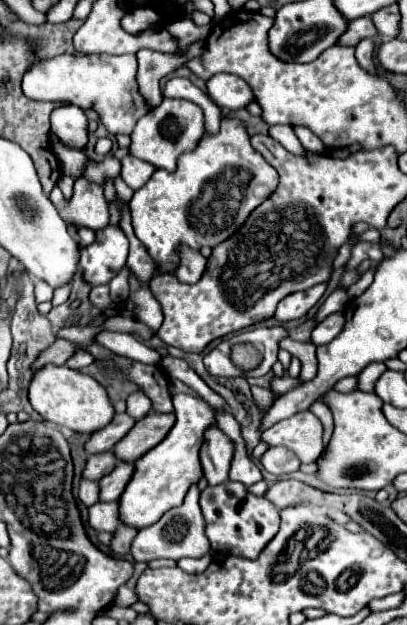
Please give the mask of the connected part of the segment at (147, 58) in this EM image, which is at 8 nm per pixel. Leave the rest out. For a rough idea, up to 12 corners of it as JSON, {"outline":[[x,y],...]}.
{"outline":[[203,39],[173,55],[139,50],[137,83],[153,105],[163,101],[159,81],[205,53]]}

